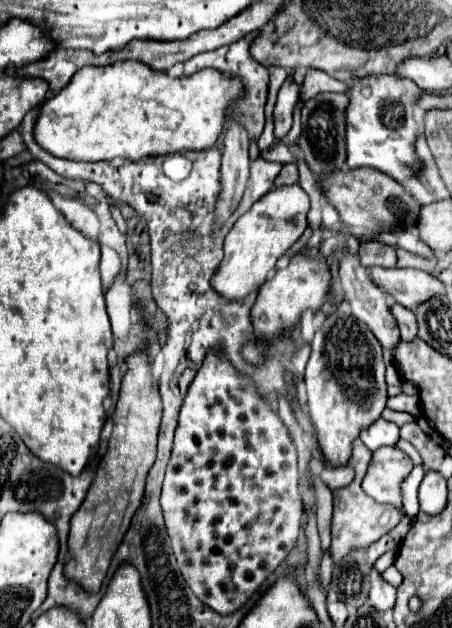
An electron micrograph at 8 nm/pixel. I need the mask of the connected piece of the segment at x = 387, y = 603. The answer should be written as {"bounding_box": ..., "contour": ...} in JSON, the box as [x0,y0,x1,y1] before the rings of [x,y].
{"bounding_box":[370,570,396,612],"contour":[[[372,570],[372,576],[370,576],[370,602],[372,602],[372,606],[378,612],[384,612],[384,610],[394,608],[394,600],[396,600],[396,588],[390,586],[378,570]]]}

